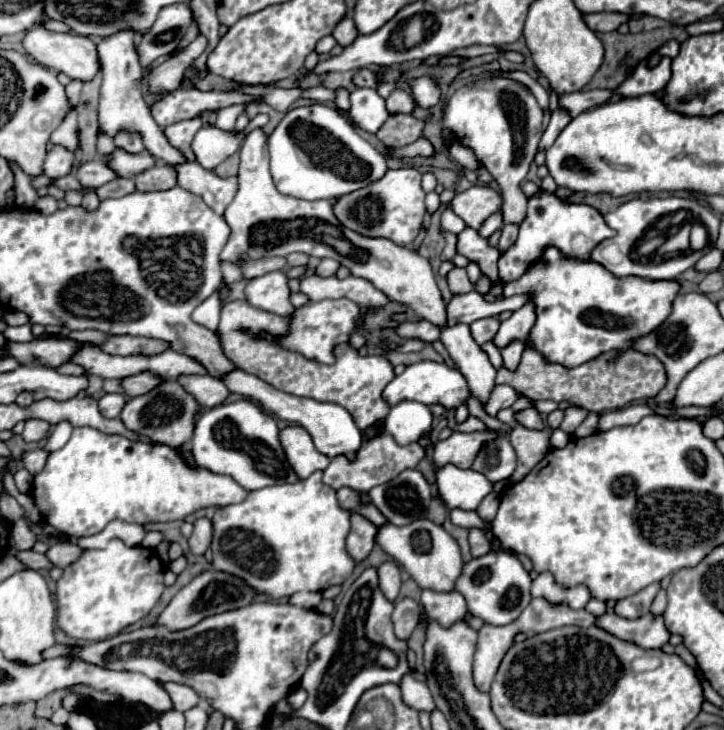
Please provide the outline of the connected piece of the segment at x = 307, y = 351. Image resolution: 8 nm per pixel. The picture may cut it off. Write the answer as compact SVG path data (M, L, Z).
M323 299L317 303L307 303L299 307L289 319L289 335L281 337L279 343L285 349L297 351L307 359L315 359L319 363L333 363L333 347L345 343L349 335L355 331L355 317L359 315L359 307L349 299Z

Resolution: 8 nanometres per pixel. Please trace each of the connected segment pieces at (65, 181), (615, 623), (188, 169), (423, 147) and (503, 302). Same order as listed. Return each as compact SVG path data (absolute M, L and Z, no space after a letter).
M69 173L67 177L59 177L59 179L55 179L55 181L53 181L53 185L55 185L55 187L59 187L59 189L63 189L63 191L77 189L77 191L83 191L83 193L85 193L85 189L79 185L79 181L75 179L75 175L73 175L73 173Z
M605 613L595 621L597 627L607 629L607 633L631 641L643 649L659 649L669 641L669 631L663 623L663 617L655 617L651 613L639 619L623 619L615 613Z
M183 163L177 165L177 183L179 187L203 197L203 201L219 215L227 209L227 205L235 197L237 177L219 177L213 171L203 169L199 163Z
M419 137L415 143L411 145L405 145L405 147L399 147L399 149L389 149L389 155L391 157L397 157L397 159L403 159L403 157L433 157L435 155L435 147L431 145L429 139L425 137Z
M471 291L465 295L453 295L453 299L447 305L449 325L457 325L457 323L469 325L469 323L483 319L483 317L497 317L503 311L517 311L529 299L531 299L531 295L527 295L527 293L505 297L505 299L497 297L495 301L483 299L483 295L479 295L477 291Z

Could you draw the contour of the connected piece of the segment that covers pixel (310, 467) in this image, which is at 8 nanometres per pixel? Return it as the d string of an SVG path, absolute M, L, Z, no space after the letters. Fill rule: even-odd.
M299 425L285 427L279 433L279 439L281 439L283 451L287 455L287 461L295 469L299 479L307 479L317 469L325 469L331 461L327 455L323 455L315 449L311 435Z

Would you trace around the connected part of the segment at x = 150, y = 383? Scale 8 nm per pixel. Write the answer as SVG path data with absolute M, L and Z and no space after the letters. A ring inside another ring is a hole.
M141 373L141 375L135 375L135 377L127 377L123 379L123 387L127 391L129 397L137 397L137 395L143 395L147 391L151 391L153 387L157 387L163 379L157 377L157 375L151 375L151 373Z

